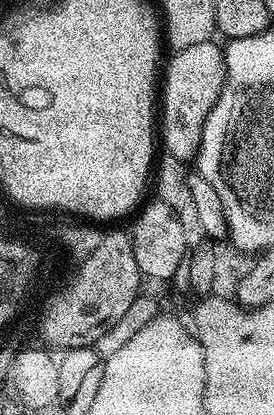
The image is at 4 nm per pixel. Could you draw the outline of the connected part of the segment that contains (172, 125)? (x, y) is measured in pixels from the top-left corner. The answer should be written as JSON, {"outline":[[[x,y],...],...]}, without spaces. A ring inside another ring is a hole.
{"outline":[[[209,40],[202,44],[190,44],[190,48],[182,48],[181,50],[175,51],[171,56],[172,59],[168,62],[168,75],[163,75],[162,78],[162,110],[164,106],[164,145],[163,149],[168,151],[173,156],[176,156],[181,162],[188,164],[195,159],[196,155],[200,153],[200,141],[202,140],[202,134],[204,132],[204,122],[210,116],[210,112],[214,108],[216,101],[218,100],[222,88],[224,87],[224,81],[226,80],[226,64],[224,63],[224,52],[223,49],[218,45],[215,46],[215,41]]]}

